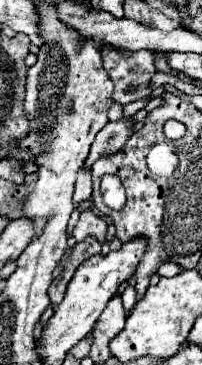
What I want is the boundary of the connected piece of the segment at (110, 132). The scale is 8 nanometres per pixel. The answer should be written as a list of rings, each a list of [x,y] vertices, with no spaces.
[[[132,119],[108,123],[100,131],[100,135],[96,135],[84,167],[92,169],[92,163],[96,163],[96,159],[102,159],[106,155],[112,155],[112,153],[124,149],[124,143],[128,141],[128,137],[132,137],[132,133],[134,133],[134,121]]]

